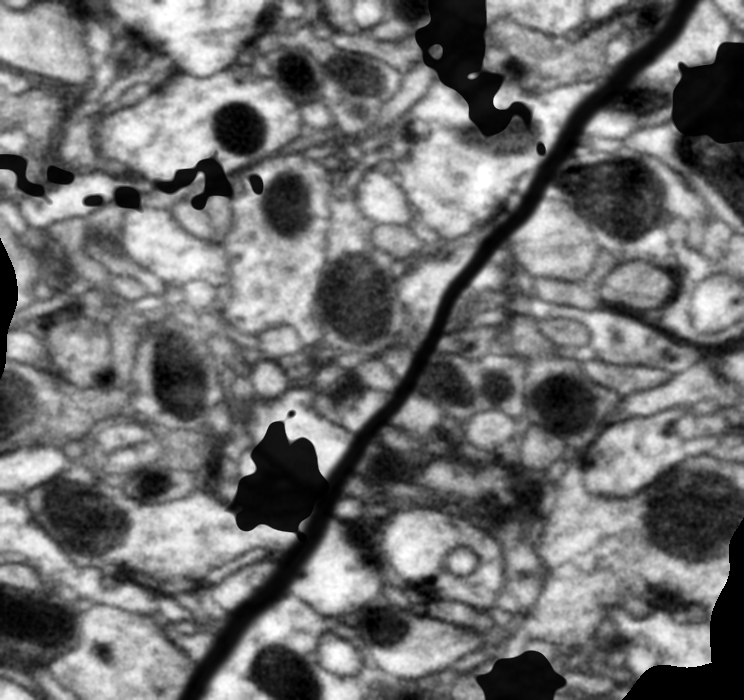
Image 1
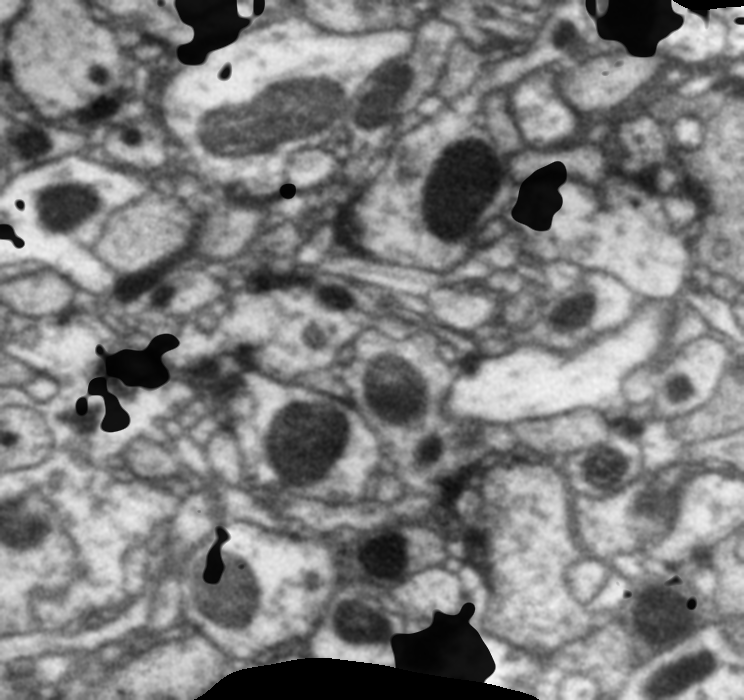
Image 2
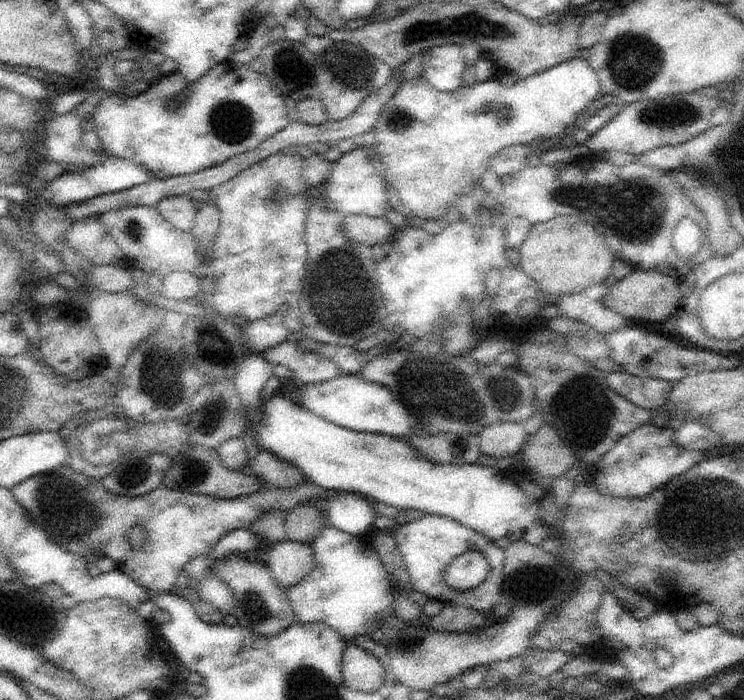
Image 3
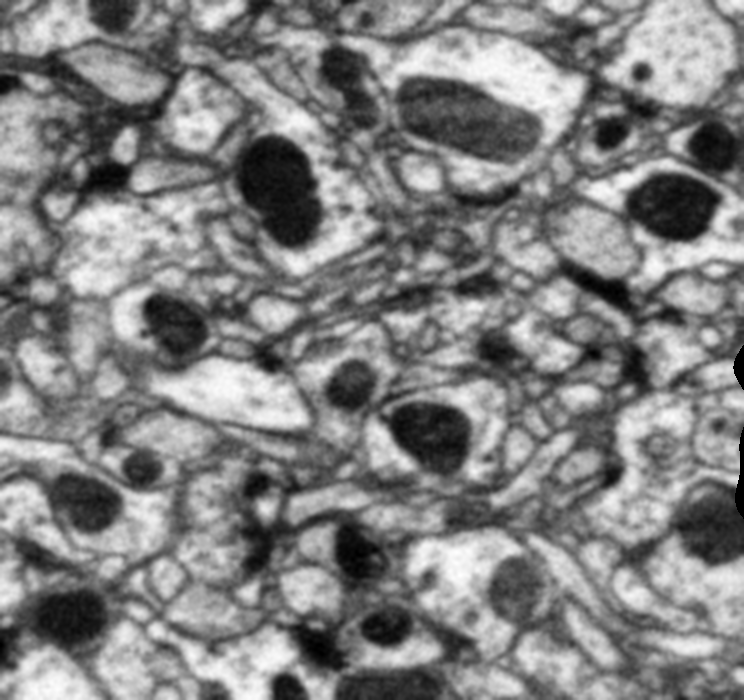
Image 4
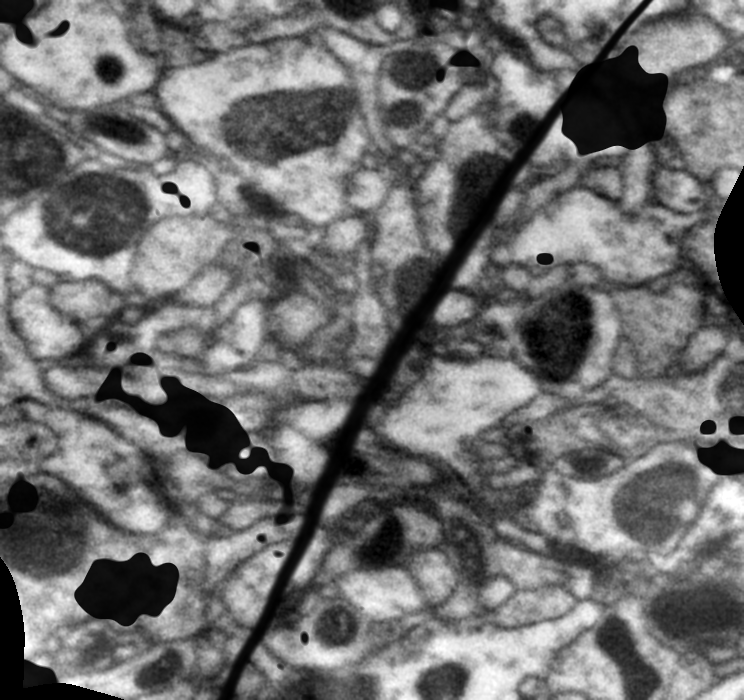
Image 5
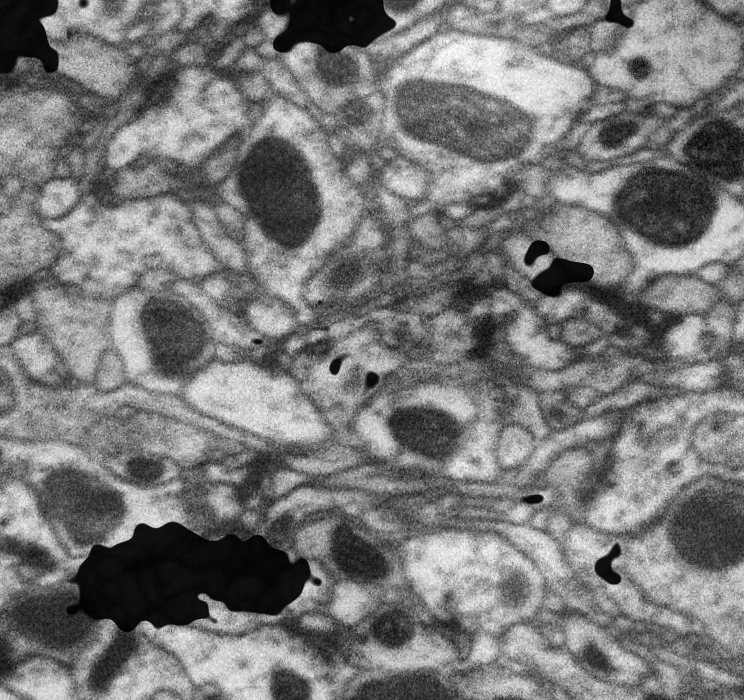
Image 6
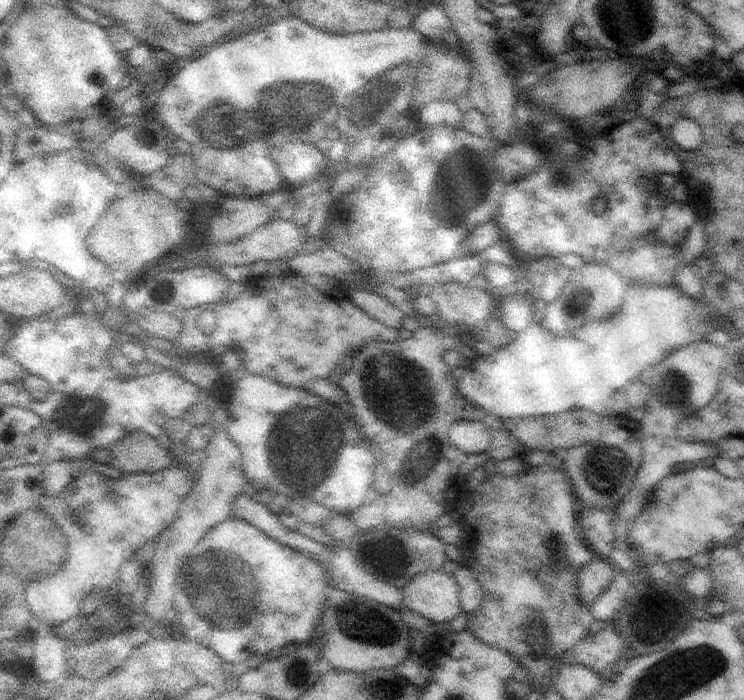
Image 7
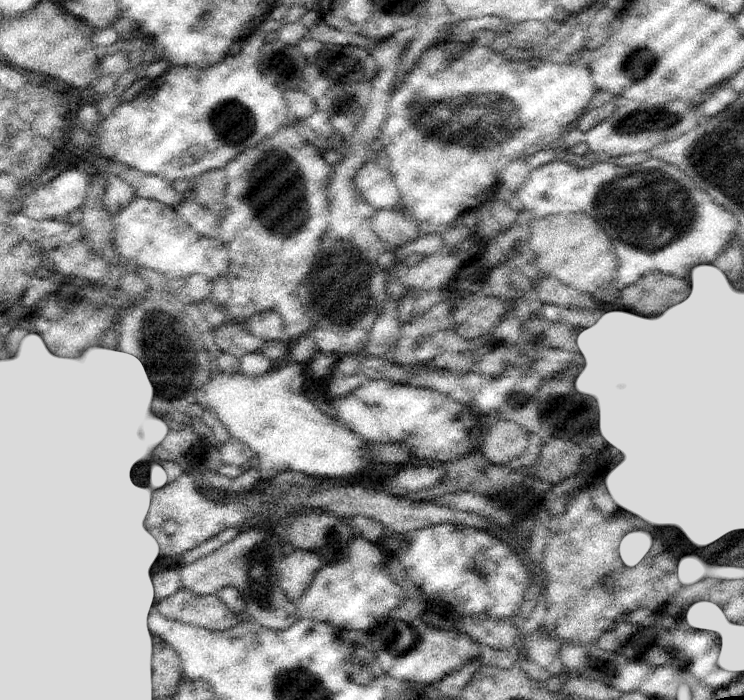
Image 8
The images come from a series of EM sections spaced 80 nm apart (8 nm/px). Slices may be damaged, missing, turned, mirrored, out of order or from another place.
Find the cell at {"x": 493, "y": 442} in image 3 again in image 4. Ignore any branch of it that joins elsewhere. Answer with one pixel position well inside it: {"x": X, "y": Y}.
{"x": 520, "y": 446}

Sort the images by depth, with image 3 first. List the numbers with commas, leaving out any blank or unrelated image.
3, 1, 8, 5, 6, 4, 2, 7

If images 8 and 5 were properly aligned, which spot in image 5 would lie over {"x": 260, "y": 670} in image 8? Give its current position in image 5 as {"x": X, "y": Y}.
{"x": 476, "y": 666}

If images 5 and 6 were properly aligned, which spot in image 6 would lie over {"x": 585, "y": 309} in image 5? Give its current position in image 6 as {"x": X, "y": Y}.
{"x": 145, "y": 317}

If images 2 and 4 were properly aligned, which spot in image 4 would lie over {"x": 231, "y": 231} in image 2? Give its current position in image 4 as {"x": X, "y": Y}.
{"x": 512, "y": 231}

